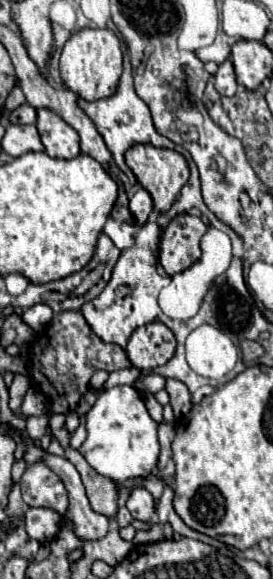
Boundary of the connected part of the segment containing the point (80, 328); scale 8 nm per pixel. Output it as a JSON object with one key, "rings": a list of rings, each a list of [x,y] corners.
{"rings":[[[63,311],[53,315],[51,325],[35,337],[29,357],[31,387],[49,399],[51,413],[71,413],[77,407],[81,395],[89,389],[89,379],[97,369],[113,373],[117,369],[131,367],[125,351],[115,343],[103,343],[99,337],[95,337],[79,311]]]}

